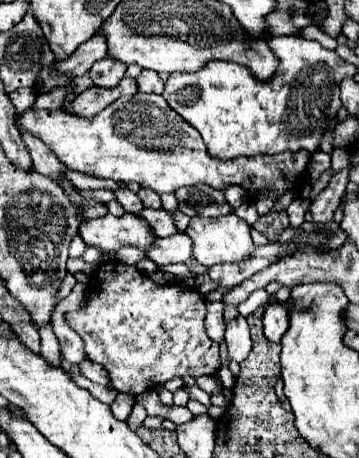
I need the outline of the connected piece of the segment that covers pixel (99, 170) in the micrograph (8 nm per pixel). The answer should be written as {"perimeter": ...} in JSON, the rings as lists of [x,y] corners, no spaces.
{"perimeter":[[[134,93],[130,99],[122,97],[92,119],[74,117],[64,109],[26,109],[24,113],[18,113],[18,127],[42,139],[72,171],[118,183],[136,181],[140,187],[152,189],[158,195],[174,193],[178,187],[186,185],[210,185],[224,189],[230,183],[242,185],[252,197],[268,187],[272,187],[276,195],[282,195],[286,189],[300,187],[298,177],[306,171],[310,159],[308,151],[286,151],[270,157],[238,157],[238,163],[236,159],[214,159],[208,155],[198,131],[190,127],[190,123],[186,123],[162,95],[156,93]]]}

